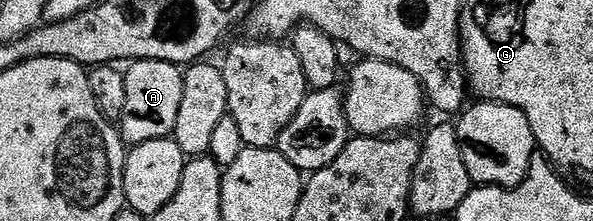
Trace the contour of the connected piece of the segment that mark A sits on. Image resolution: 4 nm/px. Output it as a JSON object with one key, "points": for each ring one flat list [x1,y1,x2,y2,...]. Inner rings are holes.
{"points":[[136,59,125,71,125,105,123,116,117,121,121,128,124,144,134,145,145,141,166,139,174,132,177,125,177,109,181,109,181,93,183,92,183,71,174,63,157,61,156,59]]}

